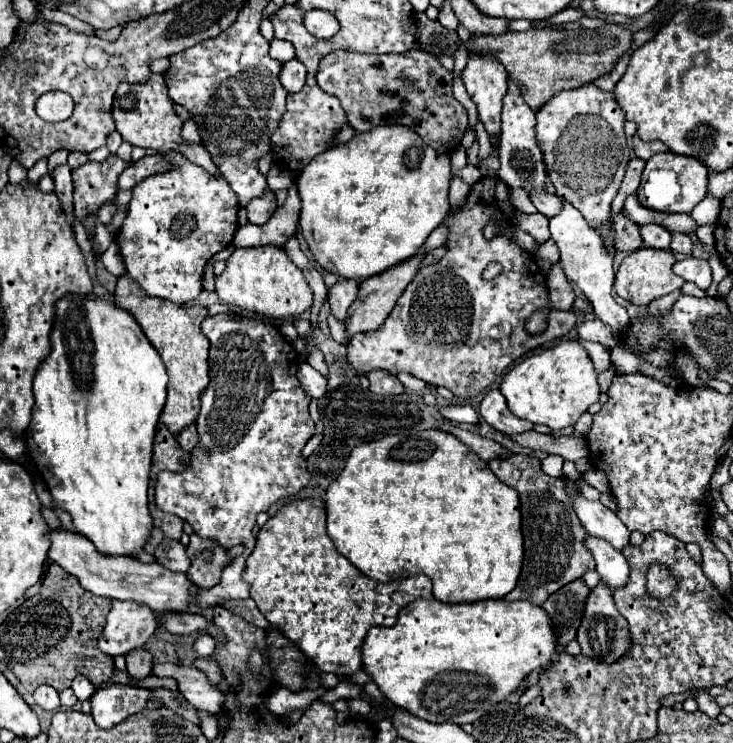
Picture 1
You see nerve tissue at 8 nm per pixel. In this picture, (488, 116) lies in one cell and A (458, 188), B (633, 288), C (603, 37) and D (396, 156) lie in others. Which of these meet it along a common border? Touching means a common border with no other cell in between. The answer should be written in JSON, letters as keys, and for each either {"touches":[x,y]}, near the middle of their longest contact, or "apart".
{"A":"apart","B":"apart","C":{"touches":[495,58]},"D":"apart"}

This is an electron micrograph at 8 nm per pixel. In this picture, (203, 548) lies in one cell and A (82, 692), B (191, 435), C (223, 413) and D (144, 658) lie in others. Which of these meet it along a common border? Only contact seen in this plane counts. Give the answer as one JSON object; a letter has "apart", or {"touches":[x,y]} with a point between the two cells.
{"A":"apart","B":"apart","C":{"touches":[213,540]},"D":"apart"}

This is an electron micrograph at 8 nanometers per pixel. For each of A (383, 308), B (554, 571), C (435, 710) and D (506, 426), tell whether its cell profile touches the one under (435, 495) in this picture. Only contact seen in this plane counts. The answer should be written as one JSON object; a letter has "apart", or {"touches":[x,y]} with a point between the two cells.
{"A":"apart","B":{"touches":[521,523]},"C":{"touches":[466,602]},"D":"apart"}

